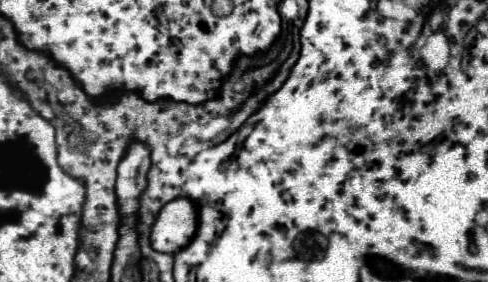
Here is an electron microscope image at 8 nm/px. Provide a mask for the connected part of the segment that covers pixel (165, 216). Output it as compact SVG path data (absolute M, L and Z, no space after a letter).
M177 198L159 212L153 230L151 230L151 246L153 248L169 248L171 254L185 248L197 232L199 212L197 204L189 198Z

